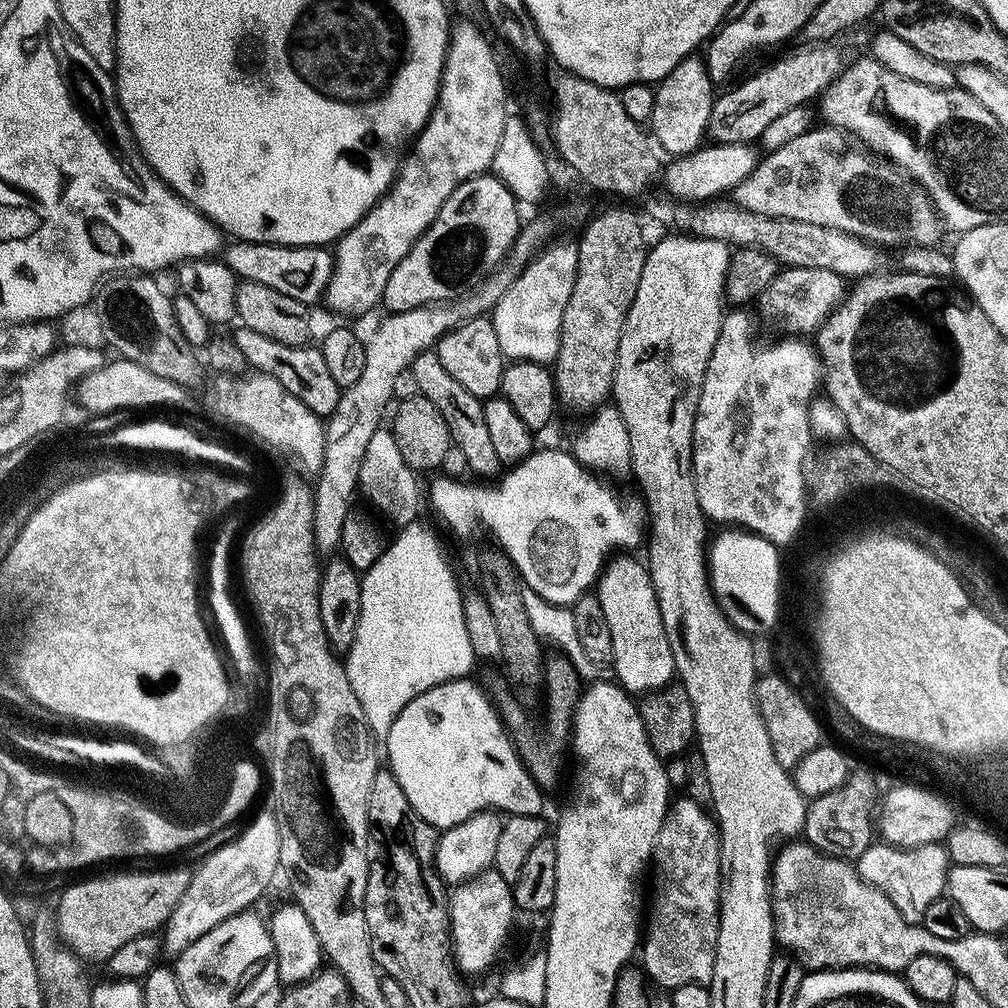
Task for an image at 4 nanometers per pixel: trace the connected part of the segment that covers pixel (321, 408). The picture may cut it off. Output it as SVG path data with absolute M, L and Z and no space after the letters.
M243 326L237 329L234 339L248 366L282 382L282 386L286 386L286 390L290 390L290 394L294 394L294 398L301 400L316 416L328 418L332 415L338 406L342 390L334 382L334 378L330 378L330 370L326 370L326 358L322 358L319 347L283 345L255 330Z

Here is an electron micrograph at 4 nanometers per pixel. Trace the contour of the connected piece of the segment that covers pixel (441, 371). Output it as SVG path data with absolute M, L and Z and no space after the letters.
M435 350L422 351L413 358L410 373L412 373L413 382L416 383L415 391L421 396L430 398L430 402L434 402L434 407L438 410L438 414L442 414L450 430L453 445L465 452L469 463L468 472L472 474L477 472L480 475L477 477L480 478L499 477L502 472L502 461L494 451L490 429L486 426L484 400L470 394L470 390L466 390L462 382L458 382L449 374L446 366L442 366L442 358L438 358Z

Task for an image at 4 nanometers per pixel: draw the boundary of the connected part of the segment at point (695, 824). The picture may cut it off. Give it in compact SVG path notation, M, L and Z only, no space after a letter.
M687 796L669 805L653 852L654 882L650 912L646 914L642 940L643 971L665 990L686 984L711 983L720 921L720 830L711 813Z

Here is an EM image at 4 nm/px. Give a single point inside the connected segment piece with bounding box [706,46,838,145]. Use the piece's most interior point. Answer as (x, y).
(741, 115)

